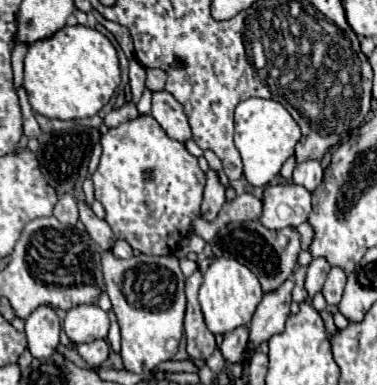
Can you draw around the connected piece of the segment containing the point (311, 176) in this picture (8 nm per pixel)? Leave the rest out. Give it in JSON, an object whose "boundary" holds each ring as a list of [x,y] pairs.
{"boundary":[[[306,160],[306,162],[300,162],[296,168],[294,168],[294,176],[292,176],[292,182],[296,184],[302,184],[306,190],[314,192],[314,188],[322,182],[322,166],[318,160]]]}

